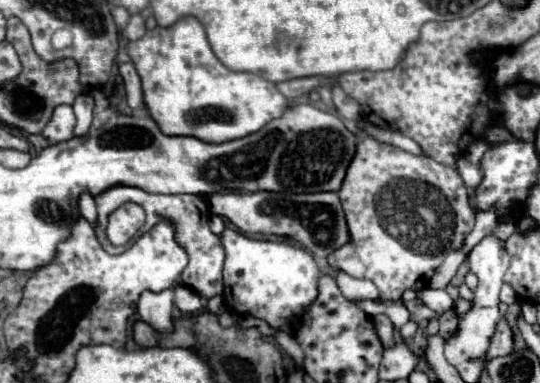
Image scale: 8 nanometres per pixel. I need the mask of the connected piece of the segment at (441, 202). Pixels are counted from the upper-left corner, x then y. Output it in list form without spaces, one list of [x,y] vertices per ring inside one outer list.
[[[370,135],[358,141],[356,155],[348,167],[338,195],[352,239],[348,245],[334,251],[328,257],[328,263],[332,265],[332,269],[344,271],[350,277],[372,281],[380,291],[380,299],[384,301],[400,301],[406,289],[422,291],[424,287],[428,287],[430,277],[440,267],[446,253],[458,249],[474,227],[474,211],[470,205],[468,189],[464,187],[464,181],[454,167],[436,163],[426,155],[410,155],[398,147],[380,143]]]

